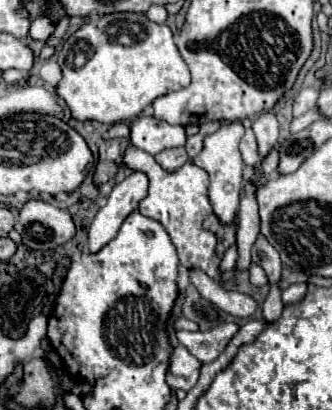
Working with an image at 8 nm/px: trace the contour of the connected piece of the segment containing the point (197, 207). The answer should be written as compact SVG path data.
M129 146L125 150L123 166L133 171L141 171L149 178L149 192L139 202L139 212L147 218L159 220L167 228L167 232L179 252L181 266L185 266L187 270L199 268L215 282L221 282L221 276L223 276L223 272L219 270L221 256L217 256L217 252L215 252L217 236L203 228L203 220L211 214L211 202L209 202L209 194L207 194L209 174L203 168L195 166L193 160L187 160L181 168L177 168L175 172L169 172L169 170L161 168L151 154L139 150L135 146Z

